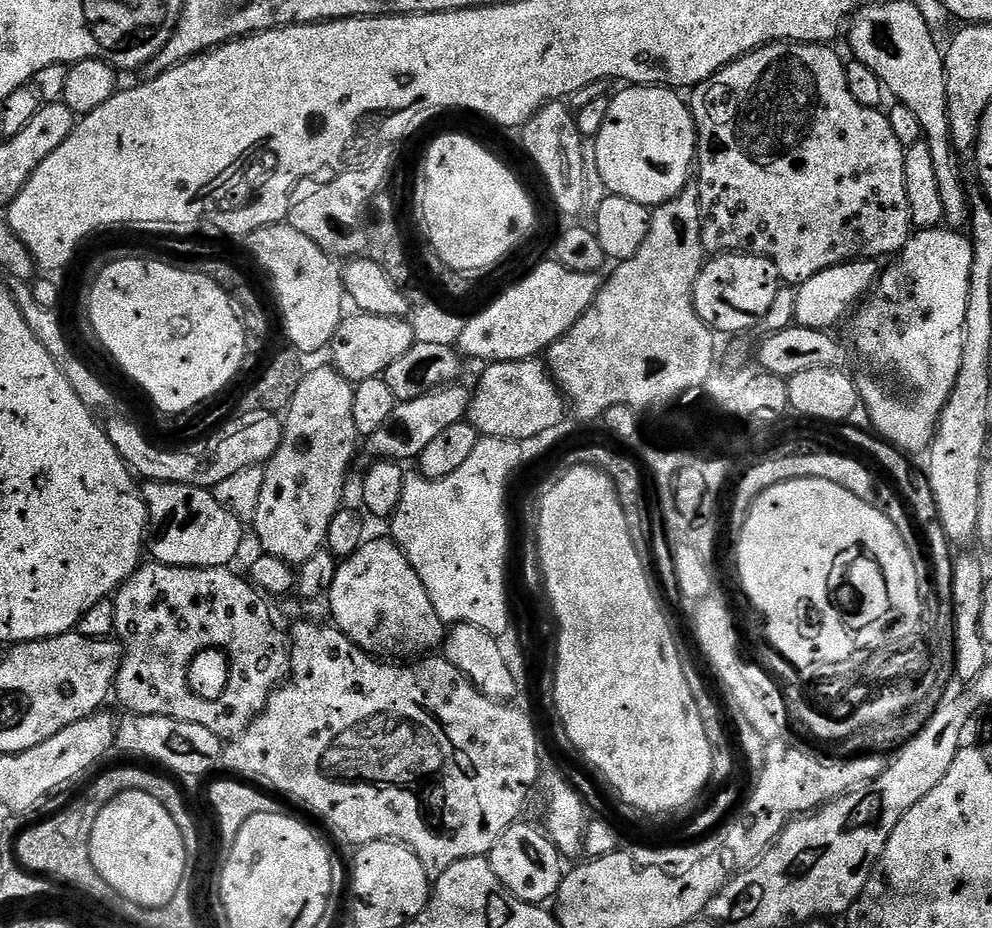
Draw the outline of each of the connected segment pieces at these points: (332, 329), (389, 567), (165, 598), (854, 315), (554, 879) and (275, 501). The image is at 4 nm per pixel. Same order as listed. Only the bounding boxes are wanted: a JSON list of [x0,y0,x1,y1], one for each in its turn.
[[246,223,346,354],[326,538,446,658],[112,562,292,742],[851,228,972,454],[486,823,562,905],[250,368,356,566]]

